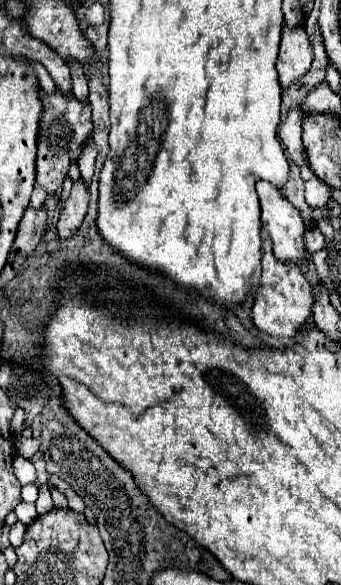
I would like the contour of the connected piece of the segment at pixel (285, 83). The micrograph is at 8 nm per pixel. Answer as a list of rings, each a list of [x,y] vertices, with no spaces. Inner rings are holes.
[[[283,26],[283,40],[279,48],[277,72],[283,88],[289,88],[297,78],[305,76],[313,62],[311,40],[303,26]]]

